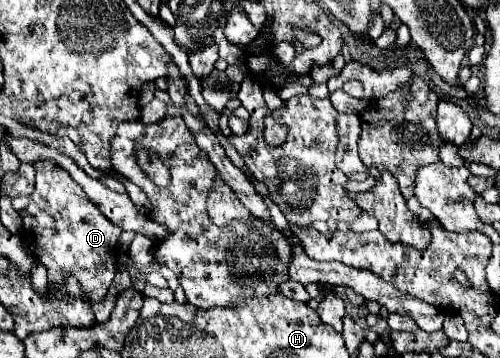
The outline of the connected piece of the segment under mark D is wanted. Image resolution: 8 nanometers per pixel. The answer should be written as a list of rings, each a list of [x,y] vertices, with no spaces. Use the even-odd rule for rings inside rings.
[[[49,159],[35,161],[35,191],[29,199],[29,205],[19,215],[27,243],[33,255],[47,267],[49,281],[59,283],[59,279],[75,275],[87,297],[93,303],[101,301],[117,273],[117,241],[121,229],[87,199],[63,167]]]

